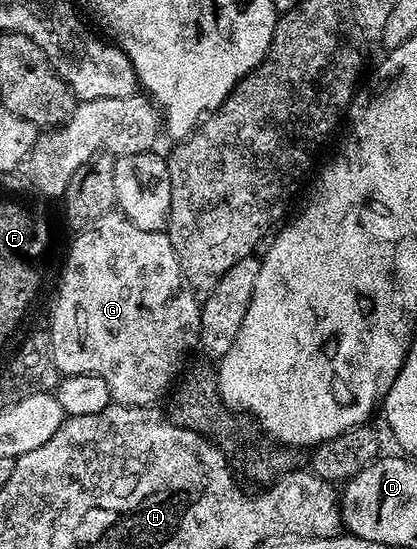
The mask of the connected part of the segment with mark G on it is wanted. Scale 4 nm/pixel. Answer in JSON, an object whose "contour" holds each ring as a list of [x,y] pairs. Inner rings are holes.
{"contour":[[[111,211],[100,215],[100,219],[92,222],[88,228],[77,230],[73,236],[74,242],[71,243],[70,250],[66,253],[66,266],[63,267],[62,278],[58,281],[58,298],[55,299],[54,310],[50,313],[50,335],[48,335],[50,358],[54,360],[59,374],[100,375],[100,379],[108,383],[111,398],[119,405],[153,406],[162,396],[161,401],[167,396],[168,390],[179,376],[178,368],[181,367],[182,360],[189,355],[193,345],[195,348],[199,344],[198,330],[202,314],[199,298],[194,290],[183,281],[176,251],[172,251],[170,237],[164,231],[144,231],[136,227],[136,223],[129,221],[121,211]]]}

